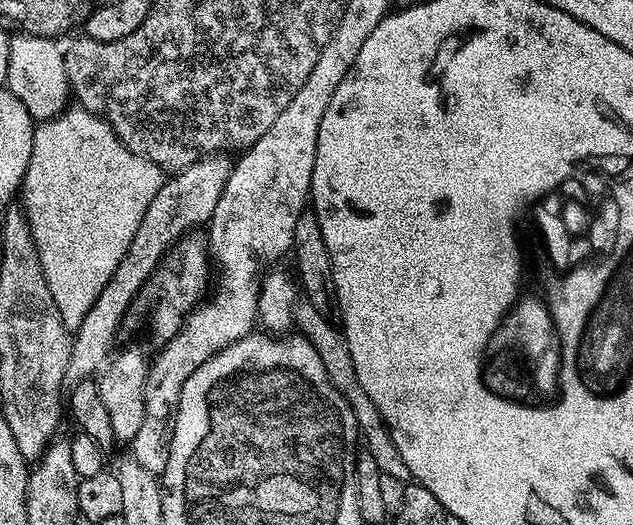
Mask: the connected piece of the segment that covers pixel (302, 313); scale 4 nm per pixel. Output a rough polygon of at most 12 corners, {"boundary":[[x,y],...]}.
{"boundary":[[307,299],[293,324],[316,347],[384,475],[411,480],[389,427],[368,399],[346,336]]}

